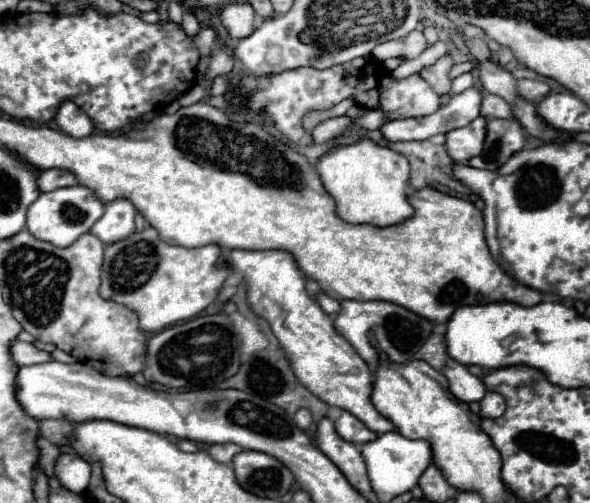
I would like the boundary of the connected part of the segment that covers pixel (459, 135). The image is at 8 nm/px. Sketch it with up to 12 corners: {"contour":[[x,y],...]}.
{"contour":[[487,120],[445,134],[445,148],[455,162],[479,156]]}

